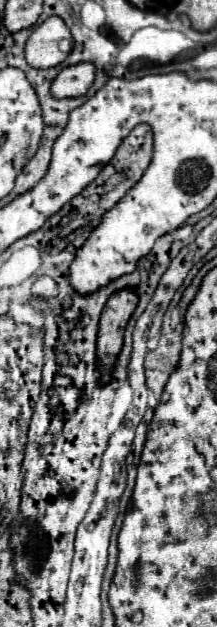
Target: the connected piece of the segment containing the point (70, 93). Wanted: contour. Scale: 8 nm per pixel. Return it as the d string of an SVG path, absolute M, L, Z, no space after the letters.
M78 63L64 67L54 79L50 93L58 99L80 97L92 87L94 77L96 77L96 67L92 63Z

